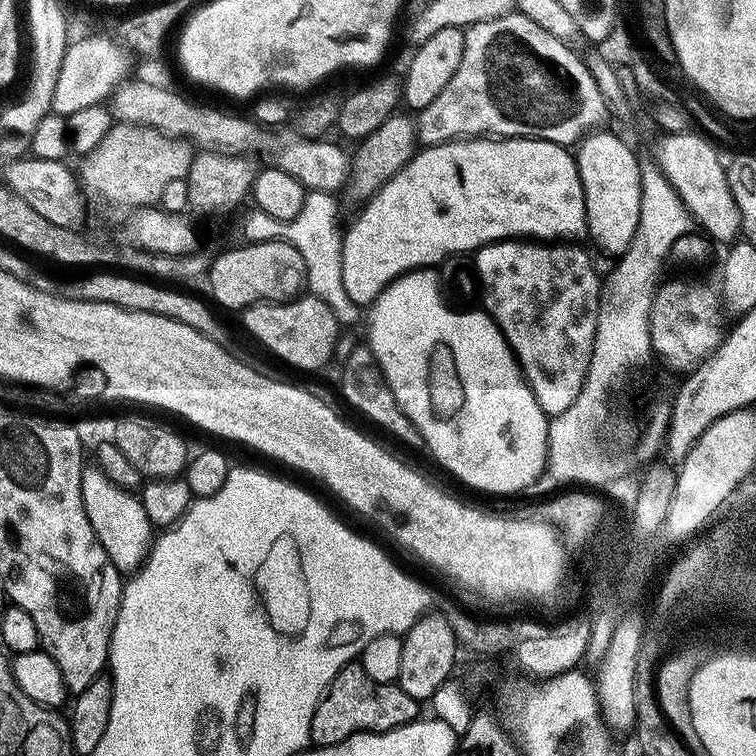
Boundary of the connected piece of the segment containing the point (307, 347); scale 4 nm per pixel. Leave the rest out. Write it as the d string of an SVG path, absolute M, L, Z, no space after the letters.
M311 294L282 304L251 304L243 309L244 328L280 360L296 368L320 368L336 348L336 335L342 331L331 307Z

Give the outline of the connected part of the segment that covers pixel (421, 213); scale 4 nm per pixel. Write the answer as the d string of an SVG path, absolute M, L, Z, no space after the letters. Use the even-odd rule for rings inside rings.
M509 136L507 138L465 138L451 140L449 144L433 144L424 146L412 157L412 161L398 174L394 174L380 187L371 200L363 205L360 217L343 233L341 246L342 283L346 292L357 306L370 306L384 292L384 287L393 284L399 276L414 272L418 268L432 268L443 265L450 256L472 254L485 244L495 244L498 240L515 240L527 238L533 242L576 242L588 230L584 191L580 175L576 169L576 157L565 145L555 144L549 140L533 140L531 136Z

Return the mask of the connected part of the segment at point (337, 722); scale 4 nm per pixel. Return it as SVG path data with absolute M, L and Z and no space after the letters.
M358 662L347 664L328 684L323 698L314 710L314 718L310 722L310 741L313 745L340 744L346 738L356 736L360 732L389 732L398 726L408 724L421 715L421 701L410 698L406 690L400 688L399 683L379 684L366 674L366 670Z

